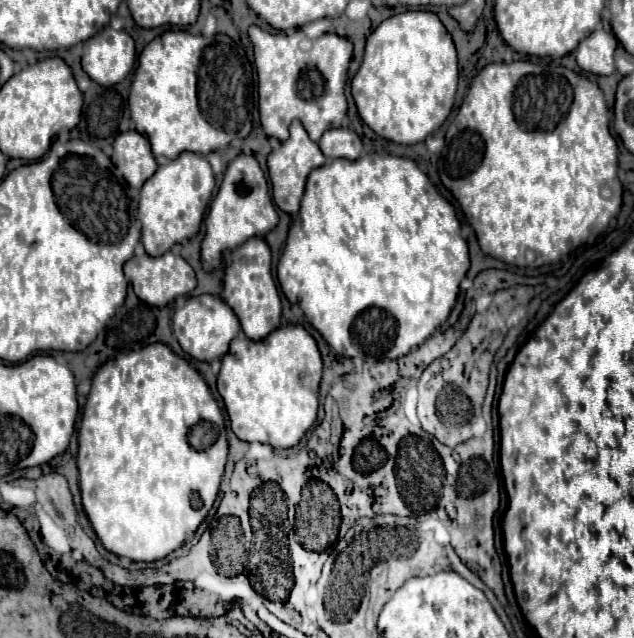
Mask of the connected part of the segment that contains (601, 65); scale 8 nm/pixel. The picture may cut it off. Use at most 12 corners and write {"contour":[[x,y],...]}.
{"contour":[[596,29],[576,49],[580,69],[612,75],[612,33]]}

